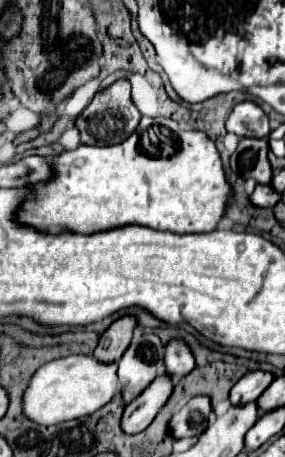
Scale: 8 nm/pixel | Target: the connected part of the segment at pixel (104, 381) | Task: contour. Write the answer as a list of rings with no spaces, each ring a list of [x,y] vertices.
[[[85,354],[65,356],[41,366],[35,372],[23,396],[23,410],[25,416],[37,424],[59,424],[97,412],[115,396],[117,390],[117,362],[103,364]]]

